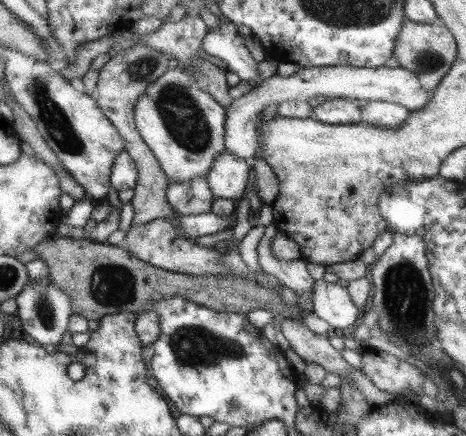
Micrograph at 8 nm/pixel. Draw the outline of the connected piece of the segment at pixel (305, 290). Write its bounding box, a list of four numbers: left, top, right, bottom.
[257,235,314,297]

